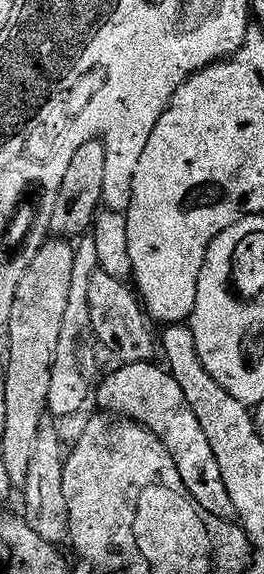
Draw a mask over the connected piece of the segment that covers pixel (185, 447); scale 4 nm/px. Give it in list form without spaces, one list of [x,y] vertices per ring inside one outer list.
[[[158,362],[149,363],[125,363],[116,366],[116,371],[111,371],[99,383],[99,388],[94,388],[93,399],[100,403],[100,408],[114,413],[124,419],[130,419],[132,423],[140,423],[145,429],[149,429],[167,447],[167,451],[173,457],[177,465],[177,473],[181,473],[183,487],[191,494],[191,500],[201,509],[213,513],[213,517],[228,521],[236,518],[233,509],[233,500],[229,497],[229,489],[225,489],[225,480],[221,478],[221,469],[217,466],[217,457],[213,457],[213,449],[209,449],[209,440],[201,425],[197,422],[197,416],[193,409],[189,409],[189,401],[185,401],[185,393],[181,393],[181,385],[171,376],[171,372],[158,367]]]

